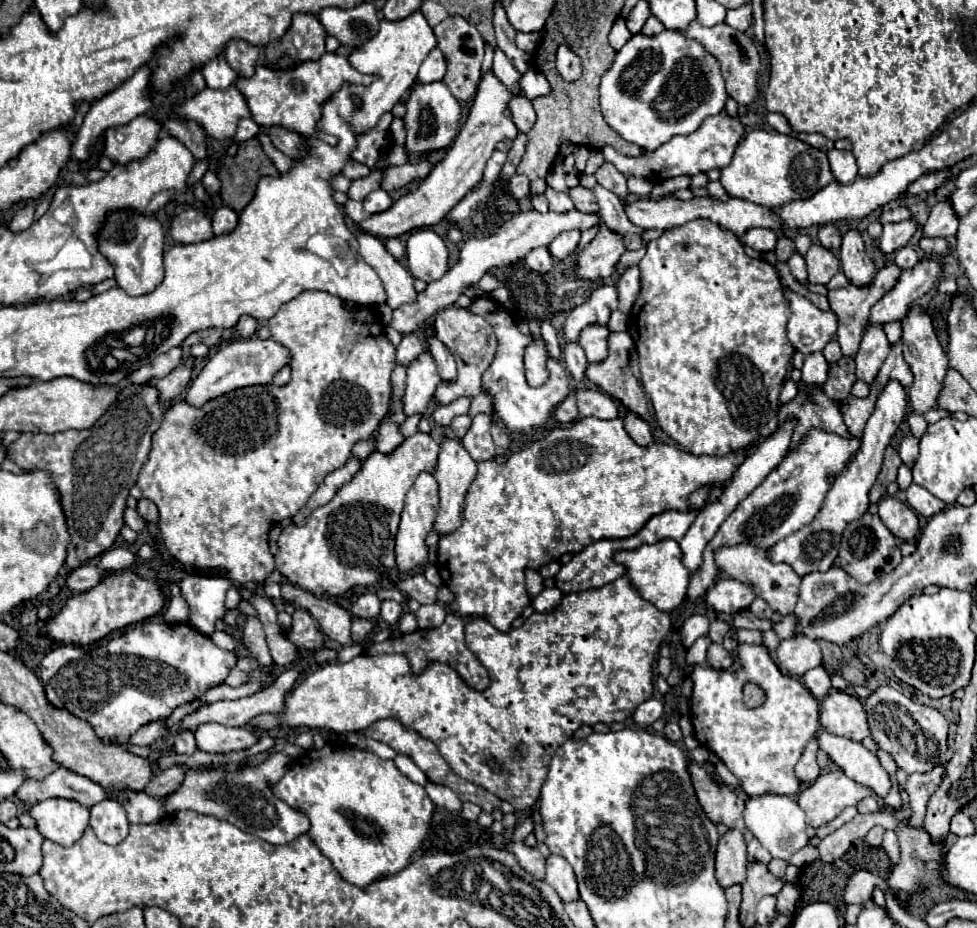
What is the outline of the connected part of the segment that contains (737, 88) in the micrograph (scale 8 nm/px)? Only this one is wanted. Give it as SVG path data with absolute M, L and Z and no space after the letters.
M696 20L690 22L690 26L686 28L686 38L700 42L704 46L704 50L720 62L720 70L722 70L722 76L726 82L728 96L734 98L742 106L750 106L758 92L756 82L758 82L758 70L760 70L760 58L758 58L754 40L748 34L730 28L728 24L716 24L712 28L706 28L706 26L698 24Z

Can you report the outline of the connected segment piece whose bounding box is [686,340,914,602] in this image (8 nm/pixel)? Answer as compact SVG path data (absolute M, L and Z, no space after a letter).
M902 340L892 344L892 352L888 354L886 362L882 364L882 370L878 372L874 384L870 386L870 396L864 398L864 400L848 396L842 402L842 416L844 416L844 422L848 426L850 438L840 438L836 434L816 430L816 428L812 432L808 432L808 436L804 436L804 442L800 444L800 448L792 450L764 478L764 482L756 490L752 490L736 506L736 510L722 522L716 536L708 542L708 546L702 554L704 562L694 572L694 576L690 580L686 600L694 602L694 600L702 598L706 594L706 590L716 582L716 576L720 574L720 568L714 562L714 552L718 548L736 546L736 544L754 544L754 546L766 550L772 544L776 544L776 540L782 540L784 536L790 536L792 532L804 528L806 524L810 524L814 520L814 516L820 510L820 504L824 502L824 496L826 496L828 488L832 486L836 474L842 472L842 468L848 464L850 456L860 448L860 436L862 436L864 424L866 424L866 420L872 414L872 408L876 404L876 392L880 392L880 384L884 384L884 380L892 380L892 378L900 380L904 386L912 386L912 380L914 380L914 374L912 374L910 366L906 364L904 356L902 356Z

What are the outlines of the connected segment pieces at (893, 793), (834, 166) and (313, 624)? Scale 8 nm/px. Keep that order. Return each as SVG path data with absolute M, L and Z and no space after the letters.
M891 776L892 779L892 788L890 789L887 796L884 798L884 804L890 807L895 807L896 810L902 807L902 799L899 794L899 785L894 776Z
M834 148L828 152L828 160L830 160L830 172L836 182L846 186L856 180L858 168L856 168L856 158L852 156L852 152Z
M298 608L292 616L292 628L288 630L288 640L294 642L300 650L310 648L321 648L324 643L324 636L318 624L306 610Z

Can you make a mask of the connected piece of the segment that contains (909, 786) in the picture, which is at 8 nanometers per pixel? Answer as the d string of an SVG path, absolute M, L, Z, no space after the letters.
M944 766L934 768L932 772L908 776L904 790L910 796L910 808L912 808L912 814L906 822L910 828L920 828L924 820L924 808L926 808L928 796L932 796L932 792L936 790L936 784L940 784L940 776L944 776Z

